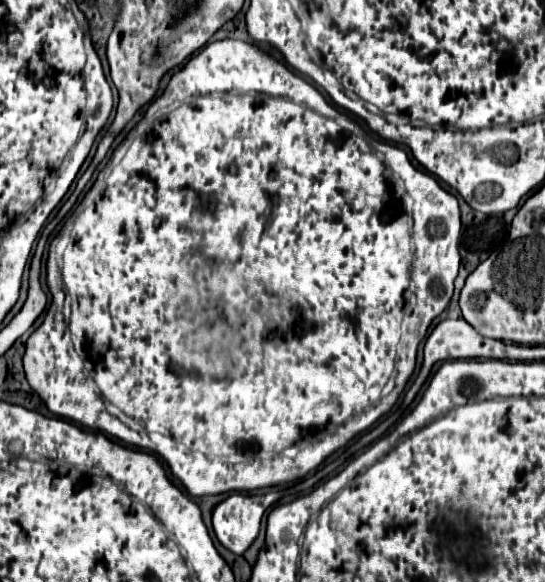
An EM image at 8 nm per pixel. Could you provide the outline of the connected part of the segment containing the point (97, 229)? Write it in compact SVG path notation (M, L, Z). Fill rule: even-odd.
M220 40L220 42L212 42L212 44L208 44L208 46L204 46L204 48L202 48L202 52L200 52L200 54L198 54L198 56L193 56L193 57L191 57L191 58L190 58L190 60L189 60L189 61L188 61L188 62L187 62L187 63L186 63L186 65L185 65L185 66L184 66L184 68L182 68L182 69L181 69L181 70L180 70L180 71L179 71L179 72L177 72L177 73L176 73L176 74L174 74L174 75L173 75L173 76L172 76L172 78L171 78L171 79L170 79L170 81L169 81L169 83L168 83L168 85L167 85L167 87L166 87L166 89L165 89L165 91L164 91L164 92L163 92L163 94L162 94L162 95L161 95L161 96L159 96L159 97L158 97L158 98L157 98L157 99L155 99L155 100L154 100L154 102L153 102L153 103L152 103L152 104L151 104L151 105L150 105L150 106L149 106L149 108L148 108L148 109L147 109L147 111L146 111L146 113L145 113L145 114L144 114L144 117L143 117L143 119L142 119L142 120L141 120L141 121L140 121L140 122L139 122L139 123L138 123L138 125L137 125L137 126L135 126L135 127L134 127L134 128L133 128L133 129L132 129L132 130L131 130L131 131L130 131L130 132L129 132L129 134L128 134L128 135L127 135L127 136L126 136L126 138L125 138L125 139L124 139L124 140L123 140L123 141L122 141L122 142L121 142L121 143L120 143L120 144L119 144L119 145L118 145L118 146L117 146L117 147L116 147L116 148L115 148L115 149L114 149L114 151L113 151L113 153L112 153L112 156L111 156L111 158L110 158L110 159L109 159L109 161L108 161L108 163L107 163L107 165L105 165L105 167L104 167L104 168L103 168L103 169L102 169L102 171L101 171L101 172L100 172L100 173L99 173L99 175L98 175L98 177L97 177L97 180L96 180L96 181L95 181L95 183L94 183L94 184L93 184L93 186L92 186L92 187L91 187L91 188L90 188L90 190L89 190L89 191L88 191L88 192L87 192L87 193L86 193L86 194L85 194L85 196L84 196L84 198L83 198L83 201L81 201L81 203L79 203L79 204L78 204L78 206L77 206L77 208L79 208L79 209L75 209L75 211L72 211L72 213L71 213L71 214L70 214L70 215L69 215L69 216L68 216L68 218L67 218L67 219L66 219L66 221L65 221L65 223L64 223L64 225L63 225L63 228L62 228L62 229L61 229L61 231L60 231L60 232L59 232L59 234L58 234L58 235L57 235L57 236L56 236L56 237L55 237L55 238L54 238L54 239L53 239L53 240L52 240L52 241L51 241L51 243L50 243L50 247L49 247L49 254L48 254L48 259L47 259L47 262L46 262L46 284L48 284L48 290L50 290L50 294L52 294L52 302L50 302L50 308L48 308L48 312L46 312L46 316L44 316L44 322L42 322L42 324L40 324L40 326L38 326L38 328L36 328L36 330L34 330L34 332L32 332L32 334L30 334L30 338L28 338L28 342L26 342L26 350L25 350L25 352L24 352L24 370L26 370L26 380L28 380L28 384L30 384L30 386L32 386L32 390L34 390L34 392L36 392L36 394L38 394L38 396L40 396L40 398L42 398L42 400L44 400L44 404L46 404L46 406L48 406L48 410L50 410L50 412L52 412L52 414L56 414L56 416L62 416L62 418L68 418L68 420L74 420L74 422L78 422L78 424L82 424L82 426L86 426L86 428L92 428L92 430L98 430L98 432L106 432L106 434L110 434L110 436L116 436L116 438L120 438L120 440L124 440L124 442L126 442L126 444L130 444L130 446L138 446L138 448L144 448L144 450L150 450L150 452L154 452L154 454L156 454L156 452L158 452L158 456L162 456L162 458L164 458L164 460L166 460L166 462L168 462L168 466L170 466L170 470L172 470L172 474L174 474L174 476L178 476L178 478L180 478L180 480L182 480L182 484L184 484L184 486L186 486L186 490L188 490L188 492L190 492L190 494L192 494L192 496L210 496L210 494L224 494L224 492L248 492L248 490L260 490L260 488L270 488L270 486L278 486L278 484L286 484L286 482L292 482L292 480L298 480L298 478L304 478L304 476L306 476L306 474L309 474L309 473L310 473L310 472L311 472L311 471L314 471L314 470L315 470L315 469L317 469L317 468L318 468L318 467L319 467L319 466L320 466L320 465L321 465L321 464L322 464L322 463L323 463L323 462L324 462L324 460L326 460L326 458L328 458L328 456L330 456L330 454L333 454L333 453L335 453L335 452L337 452L337 451L338 451L338 450L341 450L341 449L343 449L343 448L345 448L345 447L346 447L346 446L347 446L347 445L348 445L348 443L349 443L349 442L350 442L350 440L352 440L352 438L354 438L354 437L356 437L356 436L357 436L357 435L359 435L359 434L361 434L361 433L363 433L363 432L365 432L365 431L367 431L367 430L368 430L368 429L370 429L370 428L371 428L371 427L372 427L372 426L373 426L373 425L374 425L374 424L375 424L375 423L376 423L376 421L379 421L379 420L380 420L380 419L381 419L381 417L384 417L384 416L385 416L385 415L386 415L386 414L387 414L387 413L388 413L388 412L389 412L389 411L390 411L390 410L391 410L391 409L392 409L392 407L393 407L393 406L394 406L394 404L395 404L395 403L396 403L396 401L397 401L397 400L398 400L398 398L399 398L399 396L400 396L400 394L401 394L401 393L402 393L402 392L403 392L403 390L404 390L404 389L405 389L405 387L406 387L406 385L407 385L407 383L408 383L408 381L409 381L409 380L410 380L410 378L411 378L411 374L413 374L413 372L414 372L414 369L415 369L415 363L414 363L414 362L416 362L416 356L417 356L417 351L418 351L418 346L419 346L419 344L420 344L420 342L421 342L421 341L422 341L422 340L423 340L423 339L424 339L424 338L425 338L425 337L426 337L426 336L427 336L427 333L428 333L428 329L429 329L429 327L430 327L430 322L432 322L432 320L434 320L434 318L436 318L436 316L438 316L438 314L442 314L442 312L444 312L444 308L446 308L446 306L448 306L448 302L450 302L450 298L452 298L452 292L454 292L454 280L456 280L456 276L458 276L458 272L459 272L459 268L460 268L460 264L461 264L461 256L460 256L460 252L459 252L459 245L460 245L460 239L461 239L461 232L462 232L462 223L461 223L461 212L460 212L460 207L459 207L459 204L458 204L458 200L456 200L456 198L454 198L454 196L452 196L452 194L450 194L450 192L446 192L446 190L444 190L444 188L440 188L440 184L438 184L438 182L436 182L436 178L432 178L432 176L430 176L430 174L426 174L426 172L420 172L420 170L416 170L416 168L414 168L414 166L412 166L412 163L411 163L411 161L410 161L410 160L409 160L409 158L408 158L408 156L407 156L407 154L406 154L406 152L404 152L404 150L402 150L402 149L401 149L401 148L400 148L400 147L397 147L397 145L392 145L392 144L387 144L387 142L385 142L385 141L383 141L383 140L374 140L374 139L371 139L371 138L369 138L369 136L368 136L368 134L367 134L367 133L366 133L366 132L365 132L365 131L363 131L363 129L362 129L362 128L361 128L361 127L360 127L360 126L359 126L359 125L358 125L358 124L357 124L357 123L356 123L356 122L355 122L355 121L353 121L353 120L352 120L352 119L351 119L351 118L349 118L349 117L348 117L348 116L347 116L347 115L346 115L346 114L345 114L345 113L343 113L343 112L340 112L340 110L338 110L338 109L336 109L336 107L334 107L334 106L333 106L333 105L331 105L331 104L330 104L330 103L328 103L328 102L327 102L327 101L326 101L326 100L324 100L324 96L323 96L323 95L322 95L322 93L320 93L320 92L319 92L319 91L318 91L318 90L317 90L317 89L316 89L316 88L315 88L315 87L314 87L314 86L313 86L313 85L312 85L312 84L310 84L310 83L308 83L308 82L306 82L306 79L305 79L305 78L304 78L304 77L302 77L302 76L301 76L301 75L300 75L300 74L296 74L296 73L295 73L295 72L292 72L292 70L288 70L288 68L286 68L286 66L284 66L284 64L282 64L282 62L280 62L280 60L276 60L276 58L274 58L274 56L272 56L272 54L268 54L268 52L264 52L264 50L260 50L260 48L258 48L258 46L256 46L256 44L248 44L248 42L242 42L242 40ZM149 118L151 118L151 119L152 119L152 120L151 120L151 125L152 125L152 132L150 132L150 134L152 134L152 140L150 140L150 144L146 144L146 136L139 136L139 134L138 134L138 133L137 133L137 128L138 128L138 126L139 126L139 125L140 125L140 124L141 124L141 125L143 125L143 126L149 126L149 127L150 127L150 126L151 126L151 125L147 125L147 123L148 123L148 122L149 122L149 121L148 121L148 119L149 119ZM416 299L418 299L418 310L416 310L416 306L414 306L414 305L412 305L412 304L410 304L410 303L407 303L407 304L406 304L406 305L404 305L404 304L405 304L405 300L413 300L413 304L414 304L414 303L415 303L415 300L416 300ZM409 316L410 316L410 318L408 318L408 324L410 324L410 326L402 326L402 332L400 332L400 324L402 324L402 320L403 320L403 319L404 319L404 317L409 317ZM118 408L120 408L120 410L122 410L122 412L124 412L124 414L126 414L126 416L132 416L132 418L134 418L134 420L136 420L136 422L138 422L138 424L140 424L140 426L142 426L142 432L136 432L136 430L132 430L132 428L130 428L130 426L126 426L126 424L122 424L122 422L120 422L120 420L118 420L118 418L119 418L119 417L120 417L120 414L121 414L121 413L122 413L122 412L121 412L121 411L120 411L120 410L119 410L119 409L118 409Z

